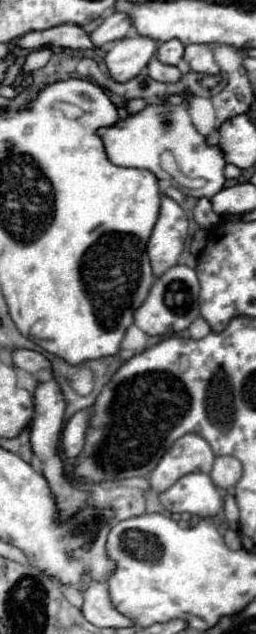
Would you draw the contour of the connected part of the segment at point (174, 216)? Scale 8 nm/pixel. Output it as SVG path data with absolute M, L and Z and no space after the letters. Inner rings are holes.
M162 197L160 217L146 247L156 277L178 263L180 253L184 251L186 237L188 237L188 219L182 207L170 197Z

